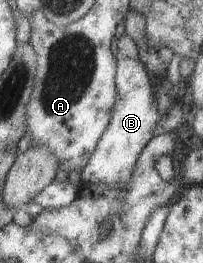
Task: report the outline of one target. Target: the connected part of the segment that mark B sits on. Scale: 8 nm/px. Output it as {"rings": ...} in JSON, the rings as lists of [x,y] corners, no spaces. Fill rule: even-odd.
{"rings":[[[118,57],[115,88],[117,98],[111,108],[109,124],[97,141],[87,164],[81,169],[80,180],[86,186],[90,183],[101,183],[115,190],[127,190],[137,157],[152,137],[153,128],[162,116],[159,116],[155,108],[155,100],[151,96],[151,86],[149,86],[149,76],[147,76],[145,65],[139,60]]]}

